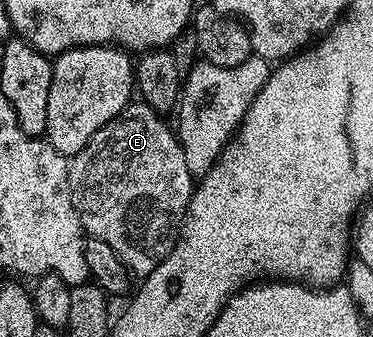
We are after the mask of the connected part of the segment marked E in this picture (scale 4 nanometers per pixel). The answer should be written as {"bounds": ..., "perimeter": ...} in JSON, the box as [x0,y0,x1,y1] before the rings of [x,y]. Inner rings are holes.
{"bounds":[68,101,194,276],"perimeter":[[[143,101],[129,102],[77,155],[68,159],[68,184],[80,226],[91,238],[106,241],[133,276],[149,275],[176,244],[180,225],[194,190],[194,176],[187,168],[177,132],[163,123],[161,112]]]}

